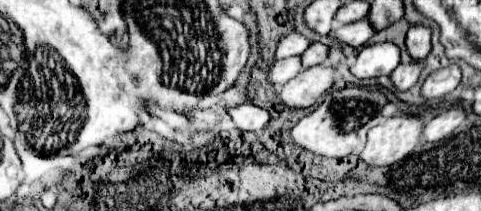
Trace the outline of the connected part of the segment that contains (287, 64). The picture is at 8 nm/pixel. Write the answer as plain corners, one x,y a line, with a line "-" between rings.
298,56
294,58
284,58
284,60
274,60
266,72
266,78
272,86
282,86
286,84
298,70
302,70
302,64
298,62

